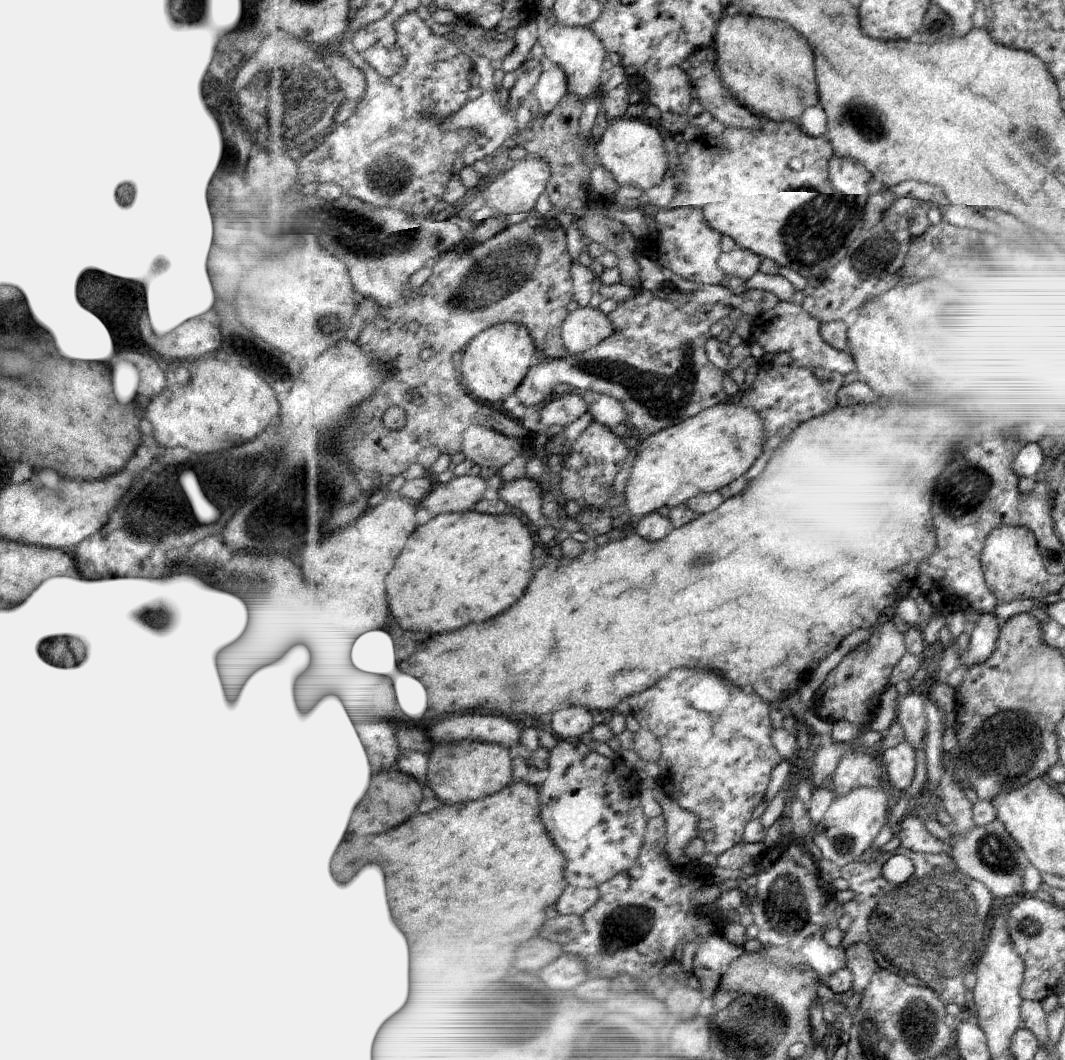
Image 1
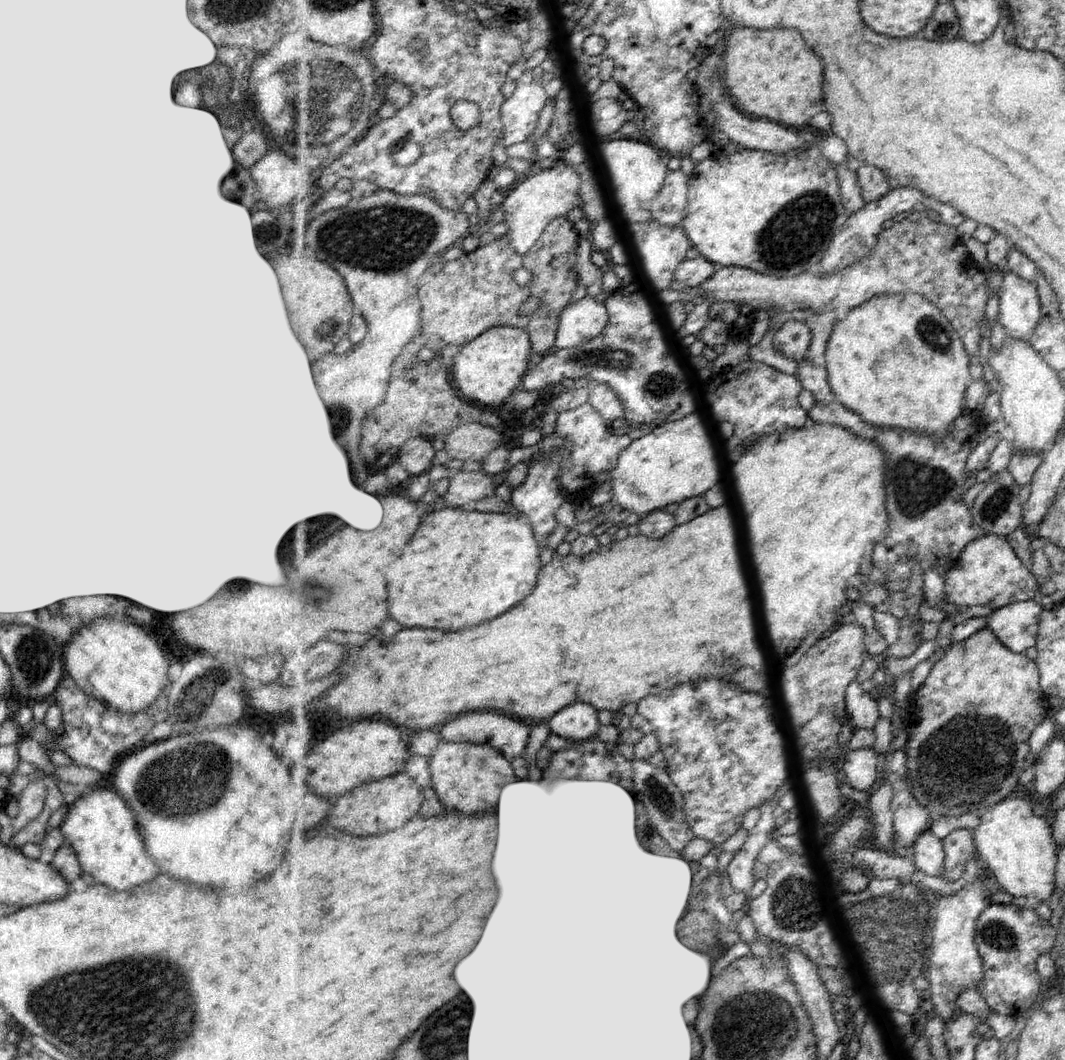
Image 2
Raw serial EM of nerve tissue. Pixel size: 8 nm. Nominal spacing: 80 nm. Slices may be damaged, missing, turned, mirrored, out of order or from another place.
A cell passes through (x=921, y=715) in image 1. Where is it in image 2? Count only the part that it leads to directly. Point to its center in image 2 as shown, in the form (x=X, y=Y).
(x=864, y=708)

